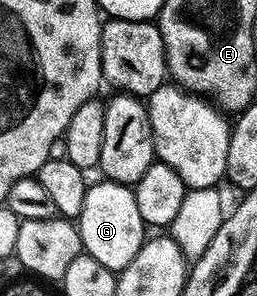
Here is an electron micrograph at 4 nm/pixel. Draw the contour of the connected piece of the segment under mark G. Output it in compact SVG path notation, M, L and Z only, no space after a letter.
M105 179L99 182L99 185L91 184L87 188L84 211L80 211L76 218L78 233L88 256L96 259L96 263L104 263L104 267L120 271L136 259L140 247L148 240L148 226L144 219L140 219L140 207L136 207L131 186Z

